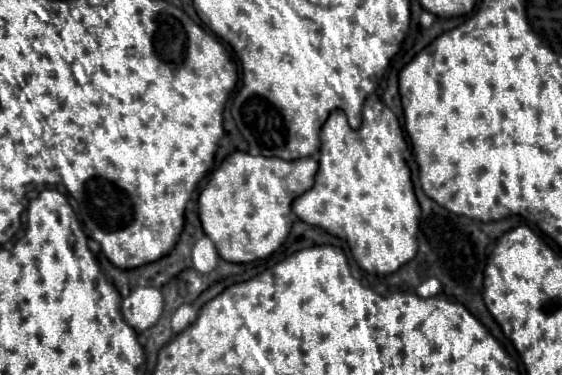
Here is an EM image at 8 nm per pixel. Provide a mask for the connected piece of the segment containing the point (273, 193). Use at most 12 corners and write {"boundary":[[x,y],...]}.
{"boundary":[[233,152],[197,198],[227,262],[271,256],[319,164]]}

